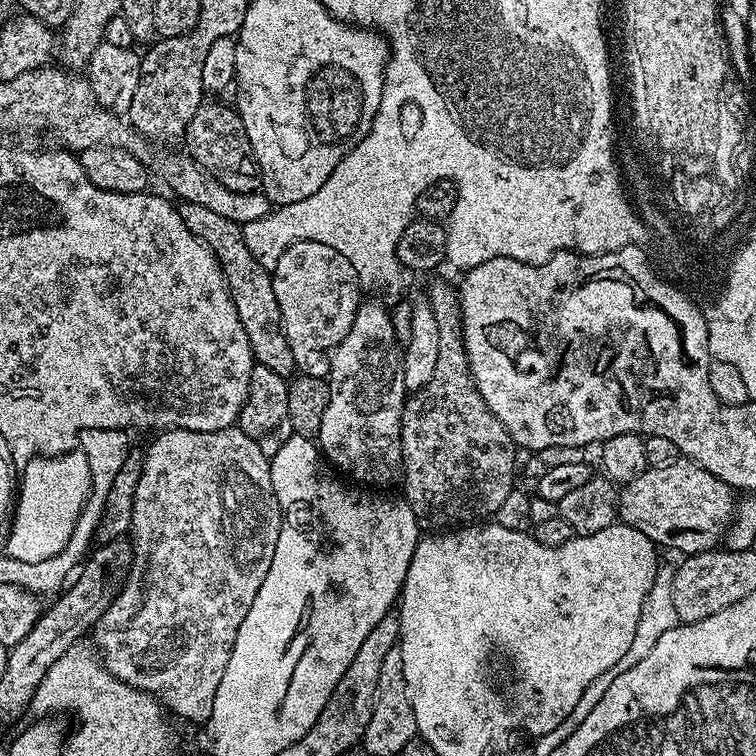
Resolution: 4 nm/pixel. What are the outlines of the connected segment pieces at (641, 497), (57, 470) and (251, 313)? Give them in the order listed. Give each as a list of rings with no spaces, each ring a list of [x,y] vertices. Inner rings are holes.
[[[681,458],[674,462],[674,466],[649,468],[641,476],[634,478],[634,482],[623,485],[618,492],[618,520],[619,523],[634,526],[634,530],[642,530],[642,534],[646,534],[646,538],[650,538],[653,544],[659,546],[661,549],[673,548],[674,551],[680,552],[679,554],[683,554],[684,556],[697,556],[700,552],[711,552],[721,547],[722,541],[725,539],[728,529],[732,527],[734,519],[734,499],[732,500],[732,495],[734,495],[734,492],[730,485],[718,478],[714,478],[714,474],[710,474],[710,470],[706,470],[701,464],[695,464],[693,460]]]
[[[80,450],[62,452],[59,456],[37,455],[23,465],[21,490],[24,501],[16,502],[20,507],[17,516],[12,516],[6,555],[18,562],[36,564],[54,559],[70,542],[75,523],[92,492],[90,466]]]
[[[181,203],[178,211],[190,234],[200,237],[216,256],[216,261],[224,272],[224,280],[228,283],[234,310],[238,310],[238,318],[242,318],[242,330],[246,330],[246,338],[250,338],[253,361],[262,366],[270,366],[274,374],[291,377],[297,371],[297,366],[294,350],[290,350],[290,342],[286,342],[286,334],[280,327],[280,311],[278,298],[274,298],[272,273],[269,269],[258,266],[254,254],[250,254],[243,227],[206,206]]]

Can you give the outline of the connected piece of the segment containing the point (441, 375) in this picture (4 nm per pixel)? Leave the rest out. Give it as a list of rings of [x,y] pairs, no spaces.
[[[448,280],[434,281],[428,288],[426,303],[438,321],[438,363],[434,365],[430,382],[411,393],[404,402],[400,423],[400,445],[404,455],[402,496],[414,510],[421,525],[429,524],[432,527],[429,529],[432,530],[448,530],[453,526],[468,526],[473,522],[495,517],[506,494],[514,491],[515,484],[512,483],[516,480],[516,472],[518,476],[518,448],[513,444],[512,435],[508,433],[506,426],[498,422],[490,406],[486,406],[482,394],[478,394],[478,386],[470,372],[470,362],[464,349],[464,331],[460,329],[462,310],[457,285]]]

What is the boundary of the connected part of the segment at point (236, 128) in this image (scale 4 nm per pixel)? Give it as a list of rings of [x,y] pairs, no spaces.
[[[205,102],[200,105],[198,110],[194,110],[194,118],[190,118],[184,125],[182,141],[186,147],[187,155],[192,157],[195,164],[204,169],[222,186],[226,186],[235,192],[254,192],[260,188],[260,167],[254,158],[254,150],[250,146],[250,138],[246,138],[246,126],[242,126],[242,118],[239,112],[231,103],[228,104],[211,104]]]

